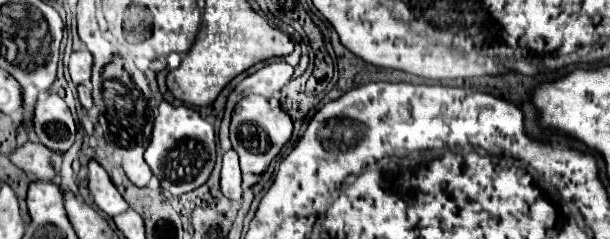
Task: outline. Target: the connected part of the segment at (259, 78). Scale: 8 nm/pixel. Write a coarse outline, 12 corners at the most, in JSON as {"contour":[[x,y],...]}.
{"contour":[[274,60],[242,82],[246,94],[270,98],[294,74]]}

